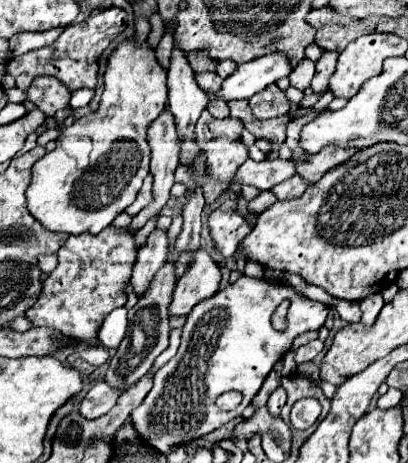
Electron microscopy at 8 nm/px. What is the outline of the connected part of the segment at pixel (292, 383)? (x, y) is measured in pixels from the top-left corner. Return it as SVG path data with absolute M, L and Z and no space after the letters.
M294 371L294 373L290 373L288 377L282 377L282 387L286 389L287 393L286 405L284 405L284 409L282 409L282 419L284 419L286 423L290 423L292 405L294 405L298 399L304 399L304 397L314 397L314 399L320 401L320 405L322 405L321 411L323 411L320 417L326 417L330 411L331 402L324 397L324 393L322 393L320 387L310 387L310 381L308 381L306 375Z

